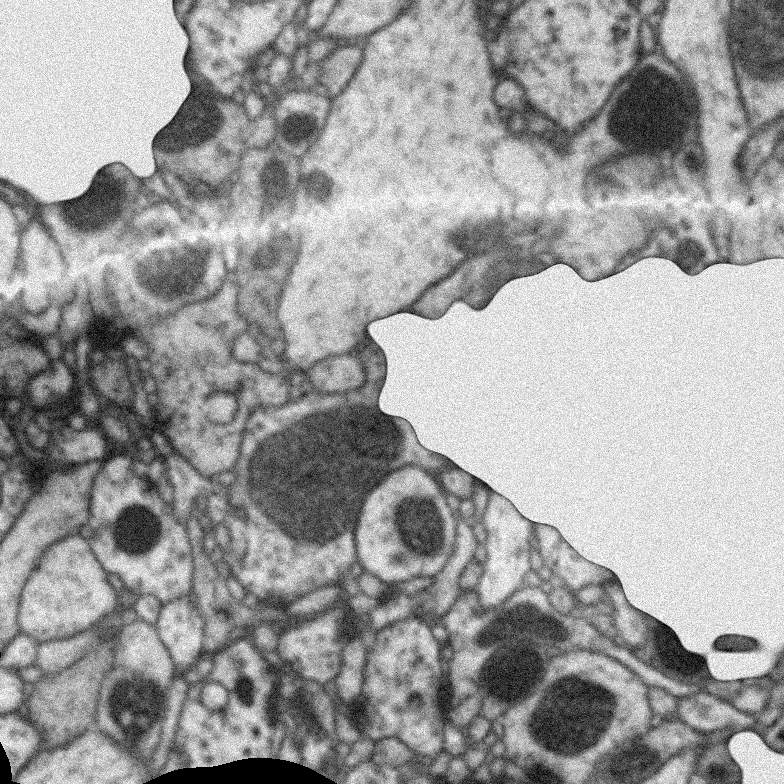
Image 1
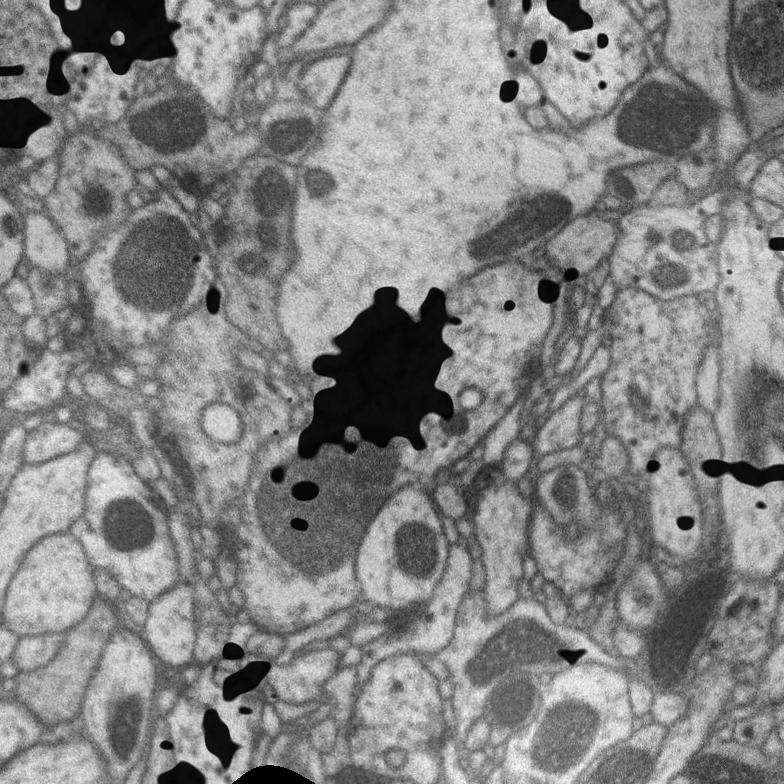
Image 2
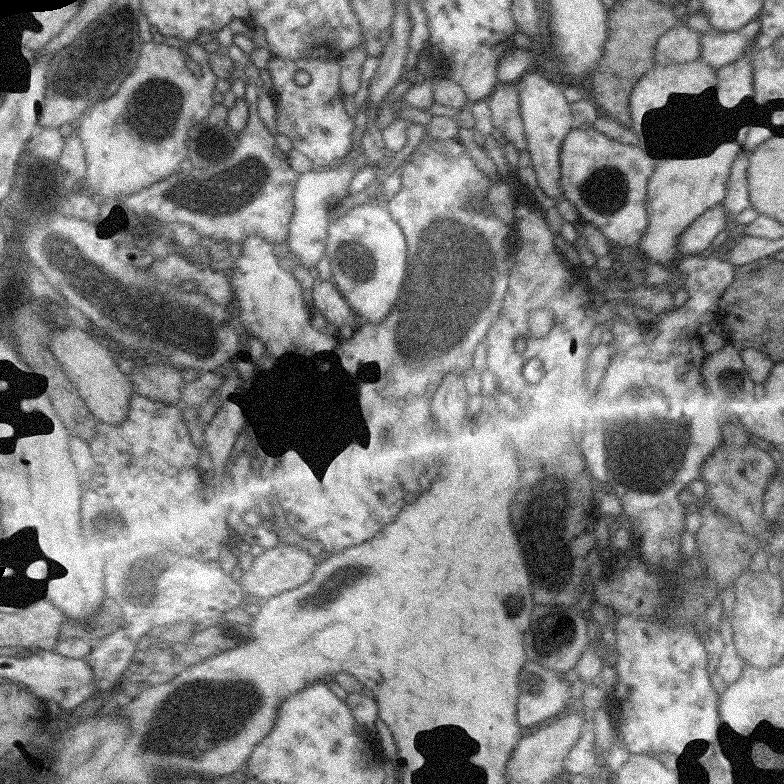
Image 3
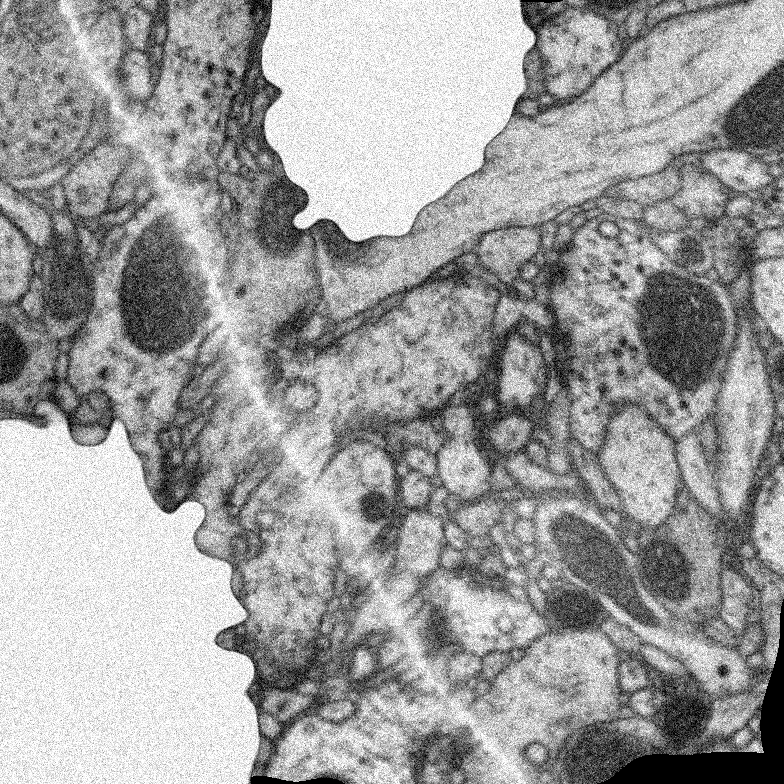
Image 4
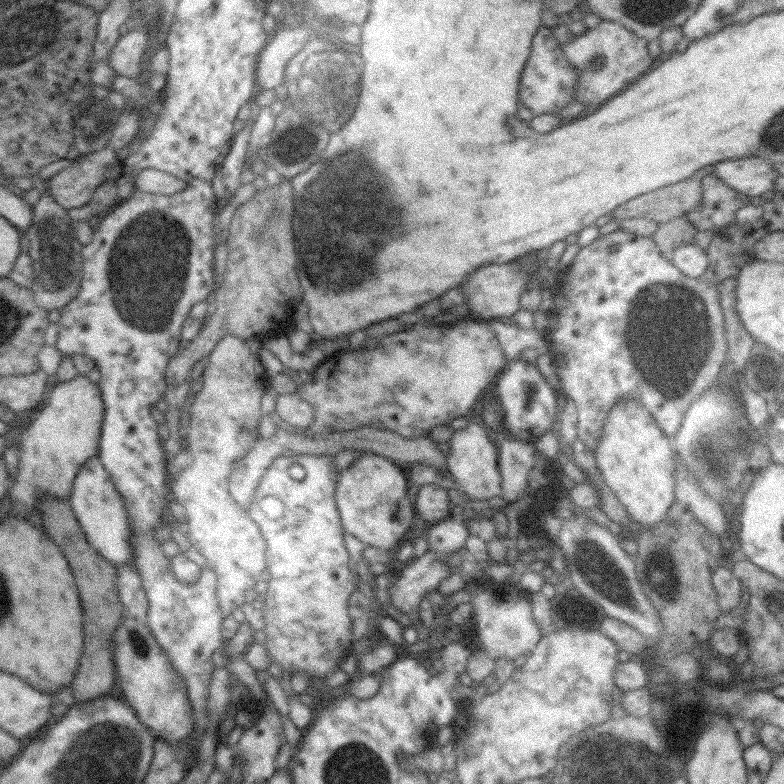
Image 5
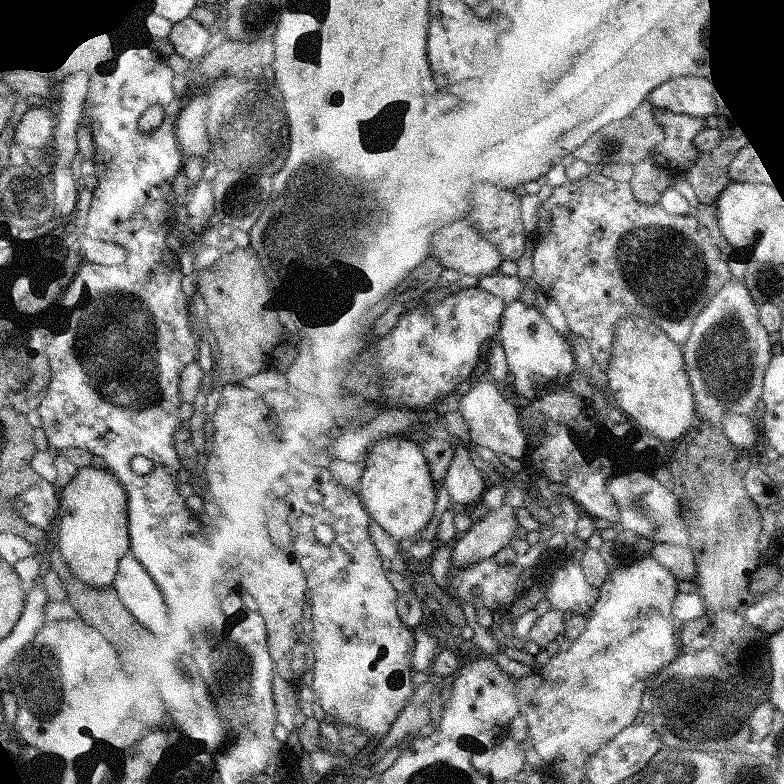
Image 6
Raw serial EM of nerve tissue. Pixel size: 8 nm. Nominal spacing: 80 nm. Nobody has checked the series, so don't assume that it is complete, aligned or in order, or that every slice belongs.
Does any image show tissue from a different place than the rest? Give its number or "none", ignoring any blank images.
none

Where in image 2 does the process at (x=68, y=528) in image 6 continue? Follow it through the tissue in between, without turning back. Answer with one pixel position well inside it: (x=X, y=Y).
(x=42, y=501)

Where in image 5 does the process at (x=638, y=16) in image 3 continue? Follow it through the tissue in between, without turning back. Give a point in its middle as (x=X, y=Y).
(x=98, y=675)

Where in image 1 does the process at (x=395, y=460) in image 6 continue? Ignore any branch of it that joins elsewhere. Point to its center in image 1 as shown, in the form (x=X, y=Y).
(x=406, y=531)

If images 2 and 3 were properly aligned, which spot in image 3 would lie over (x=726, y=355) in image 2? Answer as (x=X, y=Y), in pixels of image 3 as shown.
(x=73, y=503)

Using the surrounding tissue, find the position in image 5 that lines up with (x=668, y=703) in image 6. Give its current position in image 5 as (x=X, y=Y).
(x=582, y=764)

